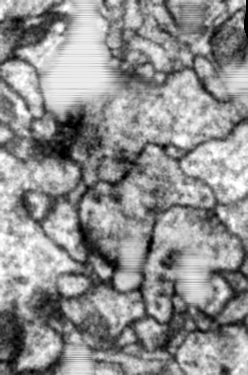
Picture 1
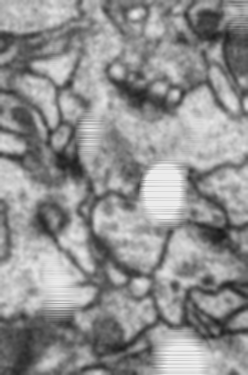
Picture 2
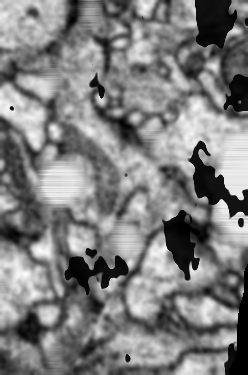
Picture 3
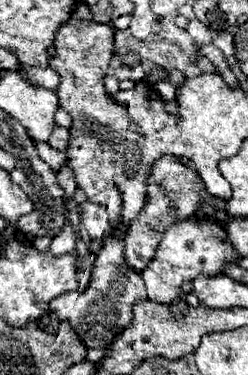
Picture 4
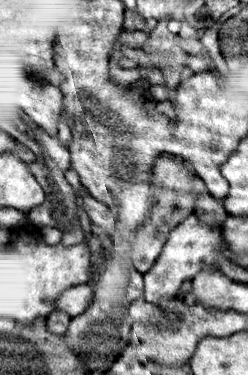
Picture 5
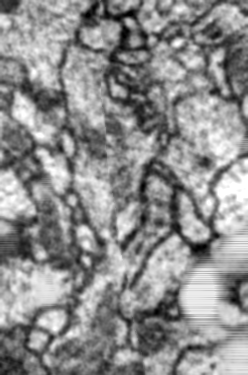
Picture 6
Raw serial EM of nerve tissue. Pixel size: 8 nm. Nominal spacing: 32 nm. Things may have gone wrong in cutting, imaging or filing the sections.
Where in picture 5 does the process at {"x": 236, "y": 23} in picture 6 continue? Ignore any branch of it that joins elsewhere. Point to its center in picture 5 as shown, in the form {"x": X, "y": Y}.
{"x": 205, "y": 10}

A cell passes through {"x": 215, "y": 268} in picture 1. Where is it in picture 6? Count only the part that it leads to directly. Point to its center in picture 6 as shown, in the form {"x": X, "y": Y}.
{"x": 171, "y": 265}

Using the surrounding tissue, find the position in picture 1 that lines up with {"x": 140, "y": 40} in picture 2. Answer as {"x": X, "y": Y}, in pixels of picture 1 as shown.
{"x": 119, "y": 25}

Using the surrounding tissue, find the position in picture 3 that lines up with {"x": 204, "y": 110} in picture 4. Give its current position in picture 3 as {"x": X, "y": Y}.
{"x": 191, "y": 127}

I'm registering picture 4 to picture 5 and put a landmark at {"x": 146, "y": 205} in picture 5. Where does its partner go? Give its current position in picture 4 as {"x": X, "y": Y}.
{"x": 142, "y": 205}

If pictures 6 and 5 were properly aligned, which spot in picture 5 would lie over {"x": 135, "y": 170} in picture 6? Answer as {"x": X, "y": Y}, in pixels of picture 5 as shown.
{"x": 143, "y": 159}

